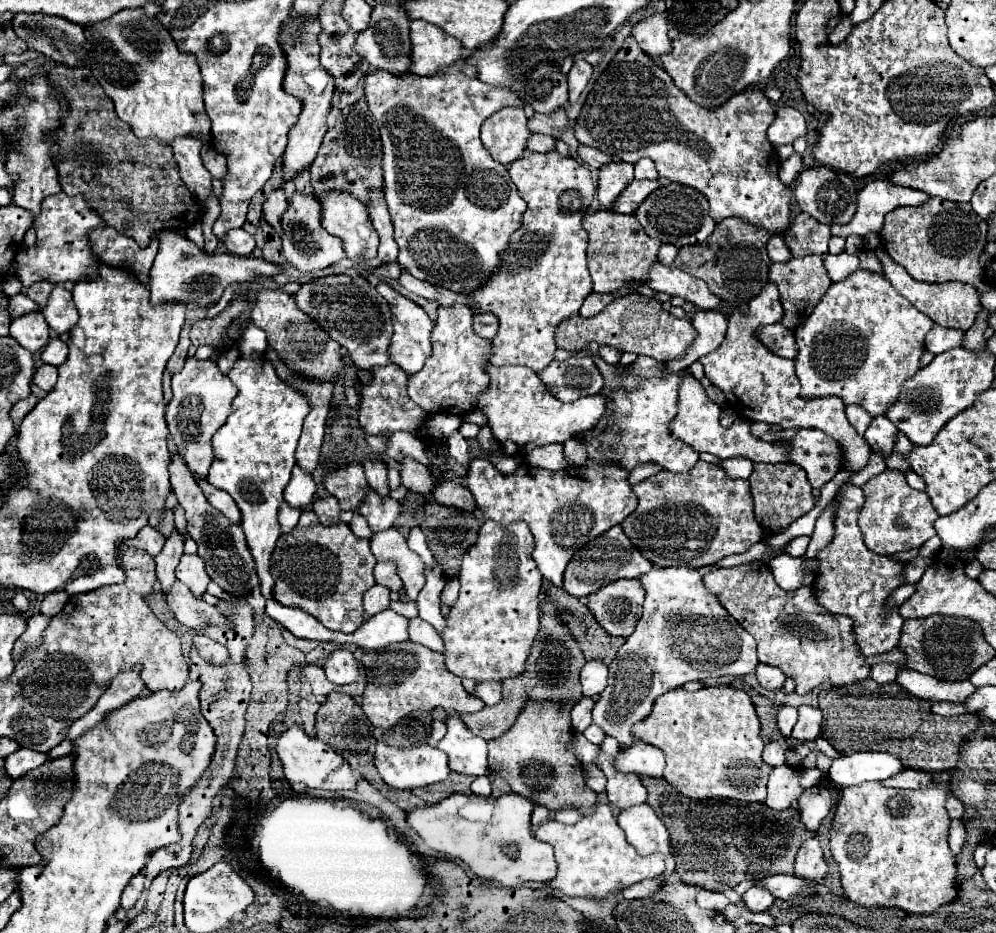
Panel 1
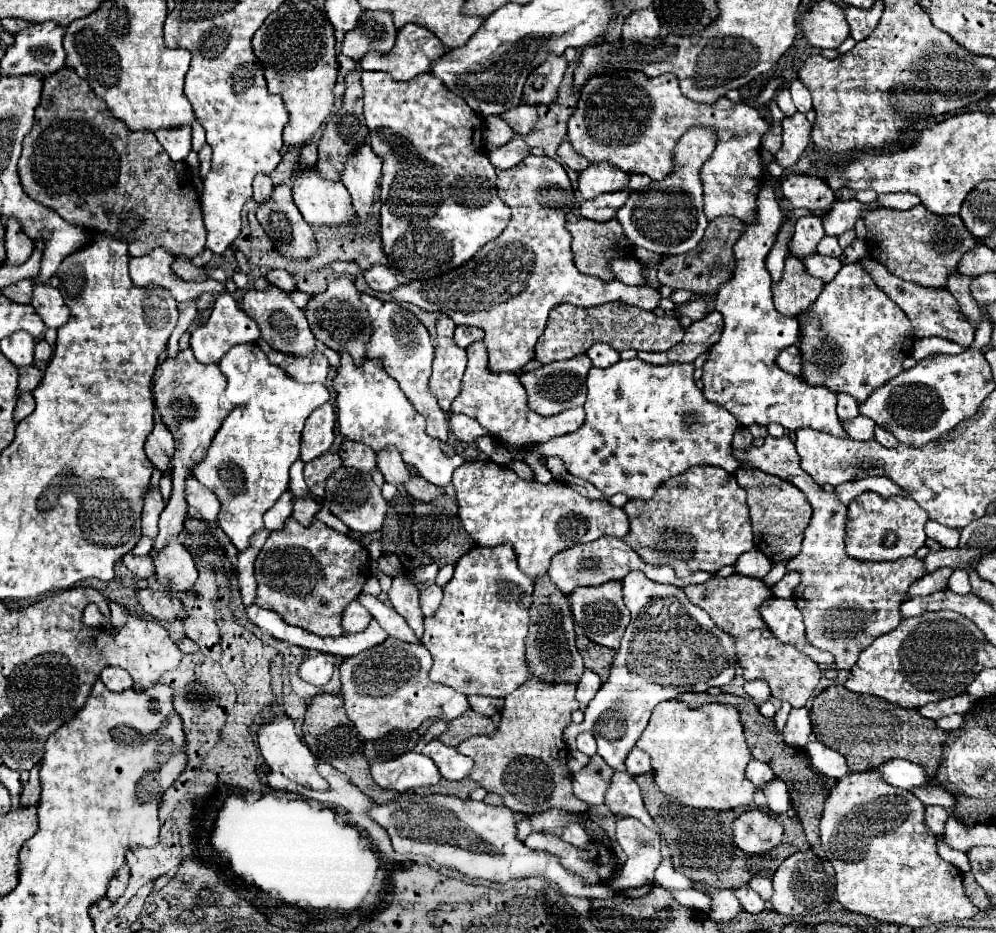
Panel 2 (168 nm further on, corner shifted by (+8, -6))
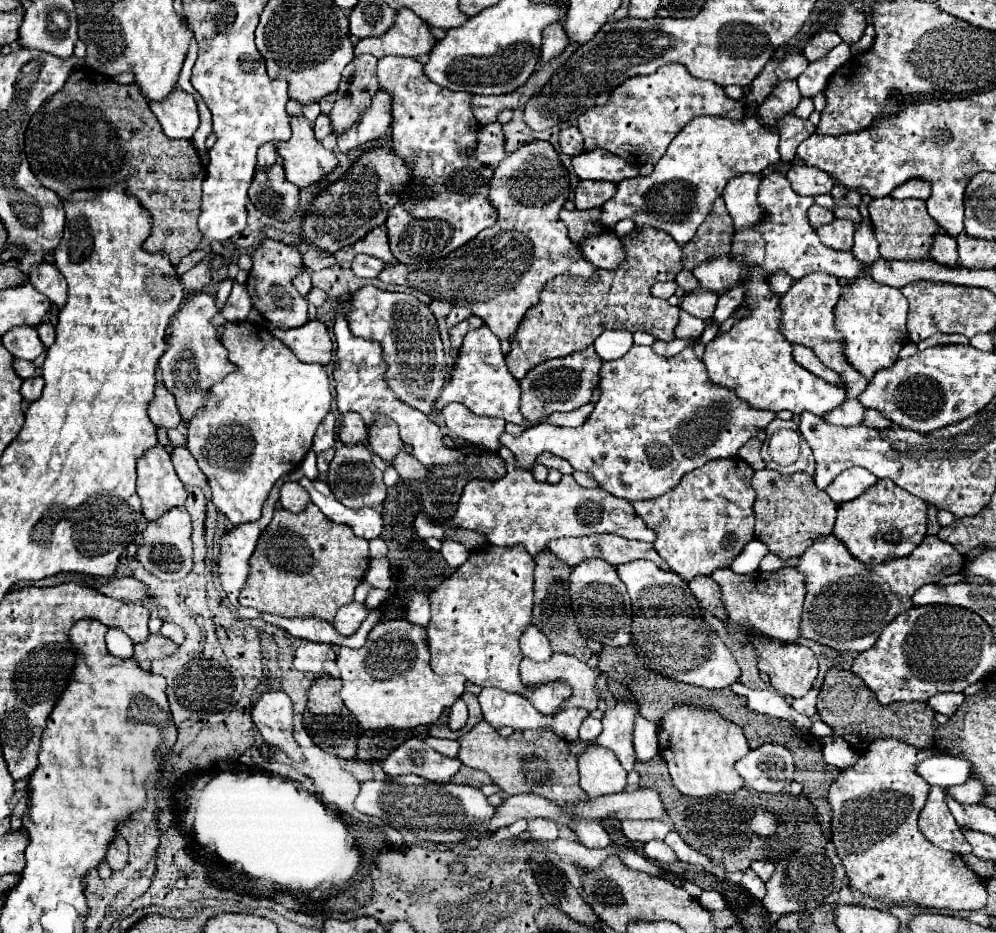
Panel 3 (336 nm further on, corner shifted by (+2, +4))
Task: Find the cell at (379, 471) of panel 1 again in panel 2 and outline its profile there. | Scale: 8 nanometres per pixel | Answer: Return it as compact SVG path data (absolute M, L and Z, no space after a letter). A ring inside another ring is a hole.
M344 442L340 446L342 464L362 472L376 470L376 454L368 446L358 446L356 442Z

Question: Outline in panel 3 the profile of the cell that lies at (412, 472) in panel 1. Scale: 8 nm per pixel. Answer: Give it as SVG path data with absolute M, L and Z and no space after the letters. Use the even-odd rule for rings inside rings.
M376 416L374 424L368 426L368 446L382 460L392 462L392 458L404 448L396 424L386 416Z

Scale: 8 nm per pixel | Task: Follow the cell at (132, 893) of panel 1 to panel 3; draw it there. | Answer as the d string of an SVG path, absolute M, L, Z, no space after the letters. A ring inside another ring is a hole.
M116 834L114 840L110 842L106 852L106 862L110 864L112 870L120 870L128 862L128 844L120 834Z

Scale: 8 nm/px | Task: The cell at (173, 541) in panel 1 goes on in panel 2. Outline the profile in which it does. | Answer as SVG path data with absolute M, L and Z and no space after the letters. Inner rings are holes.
M190 350L180 352L176 358L166 358L158 368L158 378L154 380L154 400L156 408L162 416L162 422L174 436L176 452L172 458L172 496L164 512L160 514L160 532L154 540L152 554L166 548L172 536L182 532L184 518L188 516L188 502L186 502L186 480L192 474L194 466L204 458L206 448L210 446L214 434L218 432L222 420L230 414L232 406L226 408L224 404L224 390L226 378L218 370L218 366L204 366L200 364Z

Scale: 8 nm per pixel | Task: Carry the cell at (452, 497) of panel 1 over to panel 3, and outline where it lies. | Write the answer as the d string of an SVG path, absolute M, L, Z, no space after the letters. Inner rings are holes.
M398 452L396 458L392 460L392 466L400 474L400 478L422 480L424 476L428 476L428 468L424 468L420 462L416 462L414 456L408 454L408 452Z

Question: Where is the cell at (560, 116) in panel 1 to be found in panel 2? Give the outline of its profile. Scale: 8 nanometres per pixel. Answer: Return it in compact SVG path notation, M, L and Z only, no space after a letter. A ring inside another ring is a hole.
M520 104L520 106L516 106L514 110L508 110L506 114L502 114L502 118L506 118L506 122L510 124L510 128L512 128L516 134L520 134L520 136L530 134L530 132L538 126L536 106Z

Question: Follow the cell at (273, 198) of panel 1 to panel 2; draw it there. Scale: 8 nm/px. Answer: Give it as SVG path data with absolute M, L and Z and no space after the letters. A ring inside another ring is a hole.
M260 174L260 176L254 180L254 202L256 202L256 204L268 202L272 190L274 190L272 180L270 180L268 176L262 176L262 174Z

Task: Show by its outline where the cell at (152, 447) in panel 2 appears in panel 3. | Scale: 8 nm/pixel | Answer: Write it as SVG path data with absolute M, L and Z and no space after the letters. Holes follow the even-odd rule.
M156 384L154 398L148 406L148 416L152 418L154 426L164 426L166 430L176 428L180 424L178 406L174 402L174 396L164 388L164 384Z

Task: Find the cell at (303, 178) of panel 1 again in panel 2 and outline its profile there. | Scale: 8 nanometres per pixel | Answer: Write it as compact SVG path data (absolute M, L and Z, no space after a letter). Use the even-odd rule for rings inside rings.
M308 142L304 148L302 148L302 152L300 152L300 162L298 162L298 166L302 166L300 170L310 170L310 168L314 168L314 164L316 164L316 144L314 142Z

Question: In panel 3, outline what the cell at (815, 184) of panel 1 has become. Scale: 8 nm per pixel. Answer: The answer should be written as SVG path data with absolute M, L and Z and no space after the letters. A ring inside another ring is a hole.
M794 164L788 170L788 180L792 188L800 196L818 196L818 194L830 194L834 186L834 178L818 168L808 168L806 164Z

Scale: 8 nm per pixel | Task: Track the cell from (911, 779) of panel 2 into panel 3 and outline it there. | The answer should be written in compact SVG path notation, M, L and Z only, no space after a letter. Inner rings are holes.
M942 754L920 762L918 772L924 780L928 780L932 786L940 786L942 790L964 784L968 778L974 778L974 770L968 760Z

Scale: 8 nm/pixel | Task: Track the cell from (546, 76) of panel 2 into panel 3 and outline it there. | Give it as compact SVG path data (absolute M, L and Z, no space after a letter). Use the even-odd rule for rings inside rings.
M556 22L556 24L550 24L544 28L544 32L542 32L542 60L552 60L560 52L564 52L566 46L568 46L568 38L566 38L562 24Z

